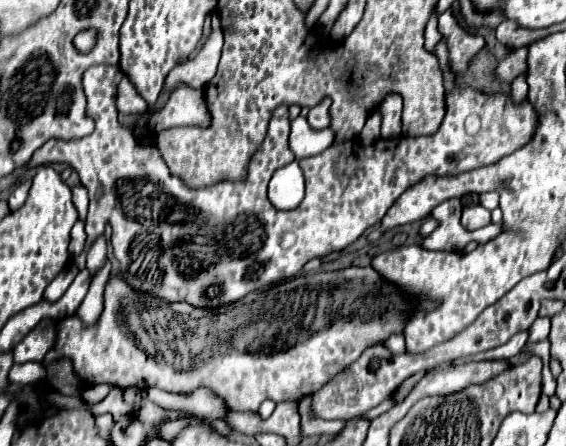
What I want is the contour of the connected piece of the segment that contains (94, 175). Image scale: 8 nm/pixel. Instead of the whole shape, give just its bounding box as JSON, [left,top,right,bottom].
[26,40,538,306]

